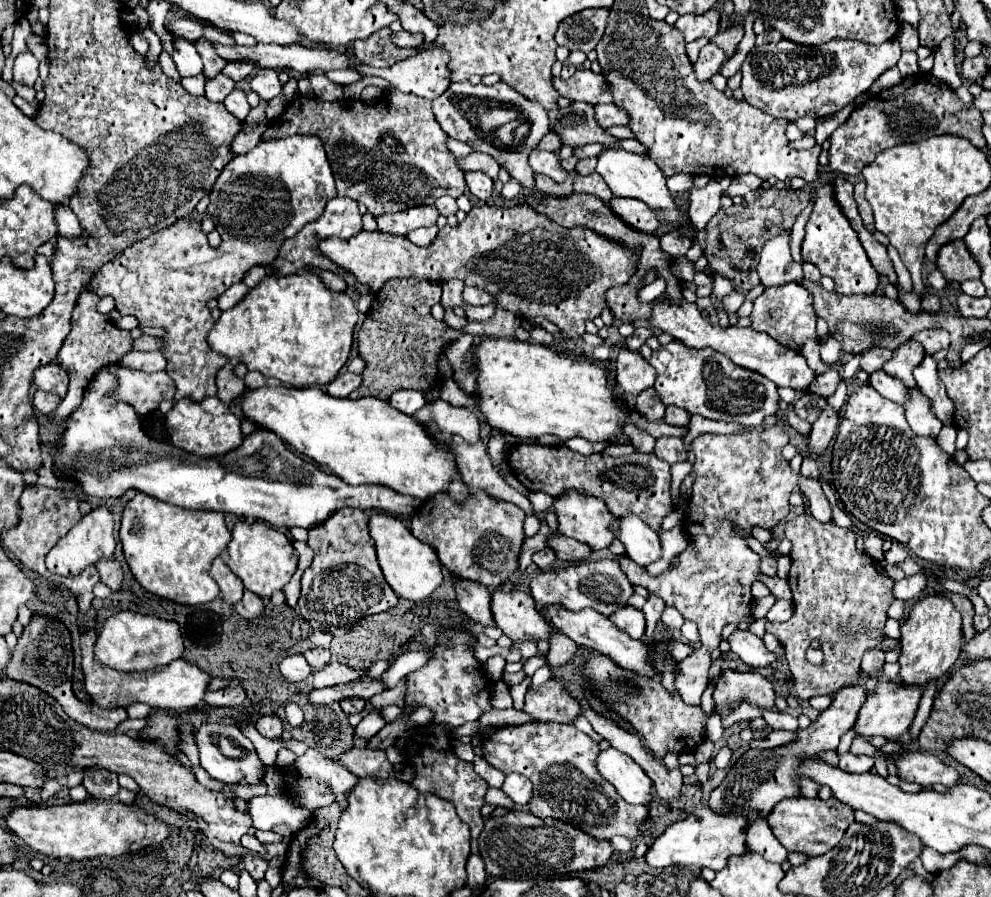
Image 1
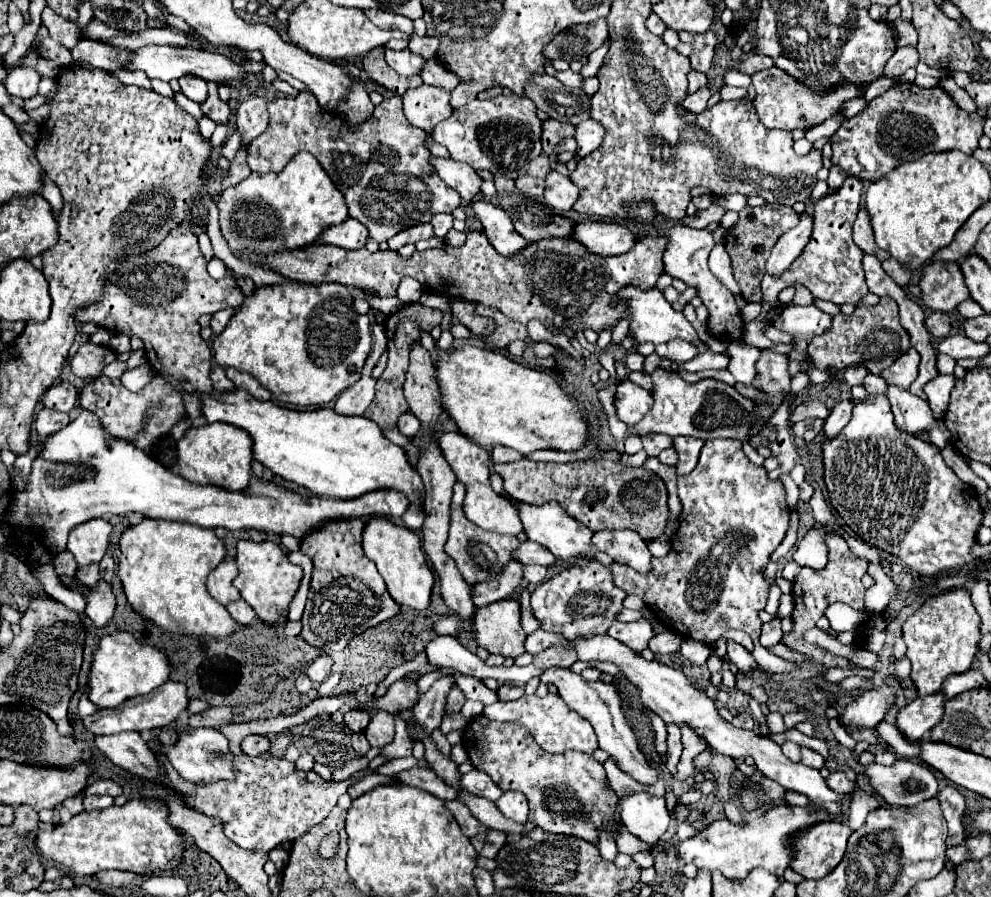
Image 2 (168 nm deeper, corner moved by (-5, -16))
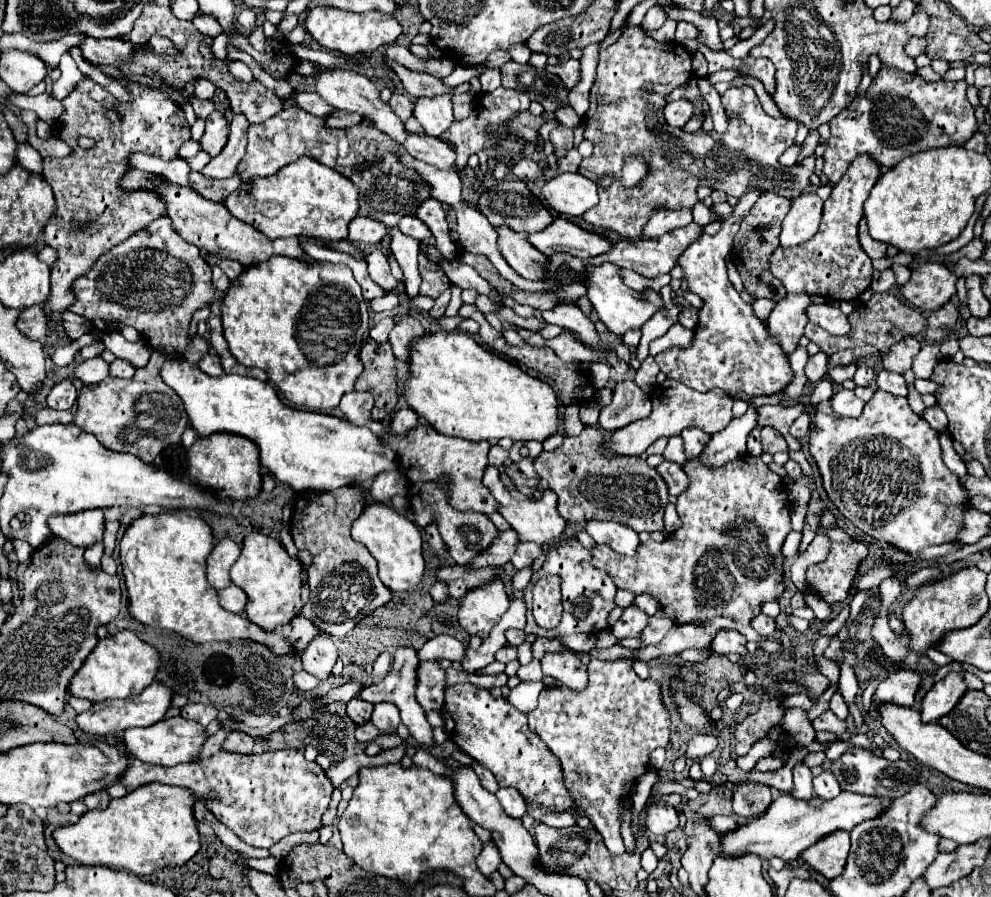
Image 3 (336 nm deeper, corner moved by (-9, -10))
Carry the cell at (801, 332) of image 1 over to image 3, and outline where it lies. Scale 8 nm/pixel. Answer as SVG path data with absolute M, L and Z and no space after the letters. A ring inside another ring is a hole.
M811 304L807 316L811 322L817 322L821 328L837 336L845 336L851 330L847 316L833 304Z

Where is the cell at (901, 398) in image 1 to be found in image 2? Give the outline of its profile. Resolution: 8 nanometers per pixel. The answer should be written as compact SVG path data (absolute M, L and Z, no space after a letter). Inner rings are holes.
M869 374L869 376L865 378L863 386L865 386L867 392L873 394L873 396L885 396L885 394L887 394L887 382L885 382L881 376Z

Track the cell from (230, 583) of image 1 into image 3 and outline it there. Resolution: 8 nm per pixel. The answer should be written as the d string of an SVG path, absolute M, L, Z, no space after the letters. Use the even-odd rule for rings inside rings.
M223 538L215 544L215 548L207 558L207 580L215 590L227 588L231 584L229 570L237 562L239 554L241 554L241 548L229 538Z

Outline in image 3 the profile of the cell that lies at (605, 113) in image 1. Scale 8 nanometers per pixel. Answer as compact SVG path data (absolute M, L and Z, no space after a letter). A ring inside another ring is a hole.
M569 106L567 108L557 108L555 118L557 118L557 122L561 122L563 126L569 126L569 128L575 128L581 122L581 118Z

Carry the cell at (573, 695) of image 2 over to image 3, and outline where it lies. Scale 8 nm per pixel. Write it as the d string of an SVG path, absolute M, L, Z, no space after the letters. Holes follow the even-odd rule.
M571 650L547 652L541 658L541 668L545 676L551 676L563 682L569 688L583 688L587 686L587 668L579 660L579 656Z

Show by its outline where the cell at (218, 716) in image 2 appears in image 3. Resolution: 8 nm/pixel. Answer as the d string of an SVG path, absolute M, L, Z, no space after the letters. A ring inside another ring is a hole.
M189 702L181 708L183 718L187 718L187 720L191 718L191 720L199 722L201 726L207 726L211 720L217 718L217 714L219 714L219 710L215 706L205 706L205 704L191 704Z

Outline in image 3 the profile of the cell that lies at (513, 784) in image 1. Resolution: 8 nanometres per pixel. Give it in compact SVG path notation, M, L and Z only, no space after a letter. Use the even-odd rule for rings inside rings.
M499 788L495 796L501 802L505 814L509 814L511 818L521 818L525 814L525 800L515 788Z

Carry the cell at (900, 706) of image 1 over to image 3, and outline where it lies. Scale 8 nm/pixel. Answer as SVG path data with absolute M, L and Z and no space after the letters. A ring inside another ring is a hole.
M949 672L943 680L937 680L923 698L921 720L923 722L939 720L941 716L945 716L955 708L955 704L961 700L965 692L967 686L963 682L963 672Z

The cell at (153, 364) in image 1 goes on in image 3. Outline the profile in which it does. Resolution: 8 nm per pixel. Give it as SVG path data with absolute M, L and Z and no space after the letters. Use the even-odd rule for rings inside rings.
M115 358L111 364L109 364L109 376L115 376L115 378L131 378L135 374L135 368L119 358Z

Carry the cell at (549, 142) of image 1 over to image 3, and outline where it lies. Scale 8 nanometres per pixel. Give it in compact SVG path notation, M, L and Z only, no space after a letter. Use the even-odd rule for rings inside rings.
M519 158L519 160L511 166L511 172L513 172L519 180L523 180L523 182L533 182L533 180L537 180L541 174L545 174L545 172L539 168L537 162L527 160L527 158Z

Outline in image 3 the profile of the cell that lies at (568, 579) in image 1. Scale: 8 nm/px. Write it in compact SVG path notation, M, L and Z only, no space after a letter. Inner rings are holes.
M569 538L565 542L557 542L551 544L547 558L541 566L541 570L537 574L533 574L533 578L541 578L547 574L557 574L561 576L561 594L563 594L563 616L561 616L561 624L553 630L545 630L539 628L533 614L531 614L531 594L529 588L525 588L525 602L527 602L527 626L525 630L535 634L535 636L545 636L545 638L557 638L563 634L577 634L577 632L585 632L585 634L595 634L601 632L605 628L609 628L607 624L607 616L609 612L615 608L615 592L617 586L611 582L611 578L607 578L607 574L603 574L601 570L595 570L591 566L591 554L589 550L585 550L577 538Z

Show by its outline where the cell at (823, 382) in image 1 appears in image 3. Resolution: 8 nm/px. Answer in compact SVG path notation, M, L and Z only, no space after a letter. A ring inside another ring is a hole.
M759 406L757 408L757 426L771 426L783 436L791 451L801 450L799 440L789 434L789 426L793 420L803 412L803 406L791 406L791 408L781 408L781 406Z

